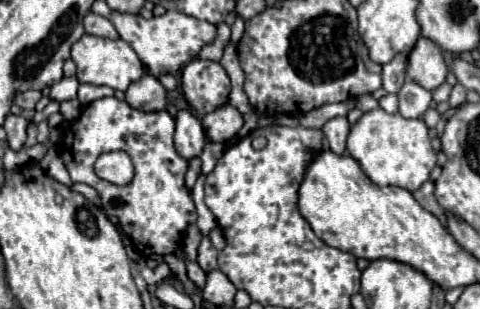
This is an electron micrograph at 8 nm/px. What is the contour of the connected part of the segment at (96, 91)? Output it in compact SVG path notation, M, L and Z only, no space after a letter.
M80 85L78 89L78 101L82 105L88 105L92 103L94 99L100 99L100 97L108 97L108 95L114 95L114 91L110 87L94 87L94 85Z

